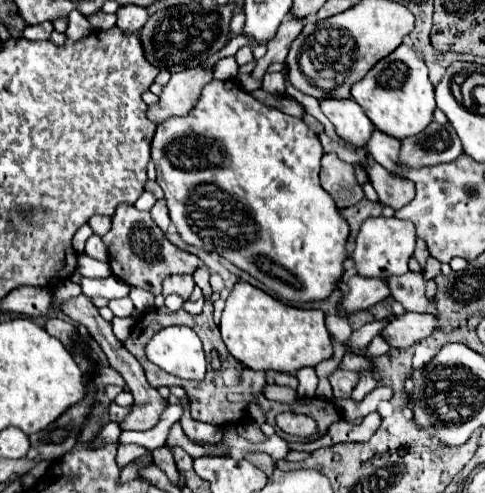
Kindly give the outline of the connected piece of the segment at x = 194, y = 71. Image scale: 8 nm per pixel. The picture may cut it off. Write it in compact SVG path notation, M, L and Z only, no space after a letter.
M192 67L180 73L174 73L168 85L160 93L158 105L148 107L148 117L156 123L172 117L186 115L200 99L200 93L206 83L214 79L214 67Z

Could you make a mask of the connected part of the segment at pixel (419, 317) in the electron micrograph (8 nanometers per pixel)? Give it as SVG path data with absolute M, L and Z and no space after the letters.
M404 311L402 315L396 315L386 323L386 327L380 331L380 337L386 339L390 347L406 349L414 345L416 341L428 337L436 329L436 317L430 313L414 313Z

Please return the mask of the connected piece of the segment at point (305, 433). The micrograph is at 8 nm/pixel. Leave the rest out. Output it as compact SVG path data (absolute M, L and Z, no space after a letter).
M280 413L276 419L278 427L286 433L292 435L300 435L300 437L310 437L312 433L316 433L316 423L314 419L306 417L306 415L296 415L296 413Z

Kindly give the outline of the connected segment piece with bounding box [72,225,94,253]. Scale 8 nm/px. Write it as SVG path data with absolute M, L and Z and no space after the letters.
M82 225L82 227L76 231L76 235L74 235L74 239L72 239L72 245L74 245L74 249L76 249L78 253L84 251L84 243L88 241L88 237L90 237L92 233L94 233L94 231L90 229L90 225Z

